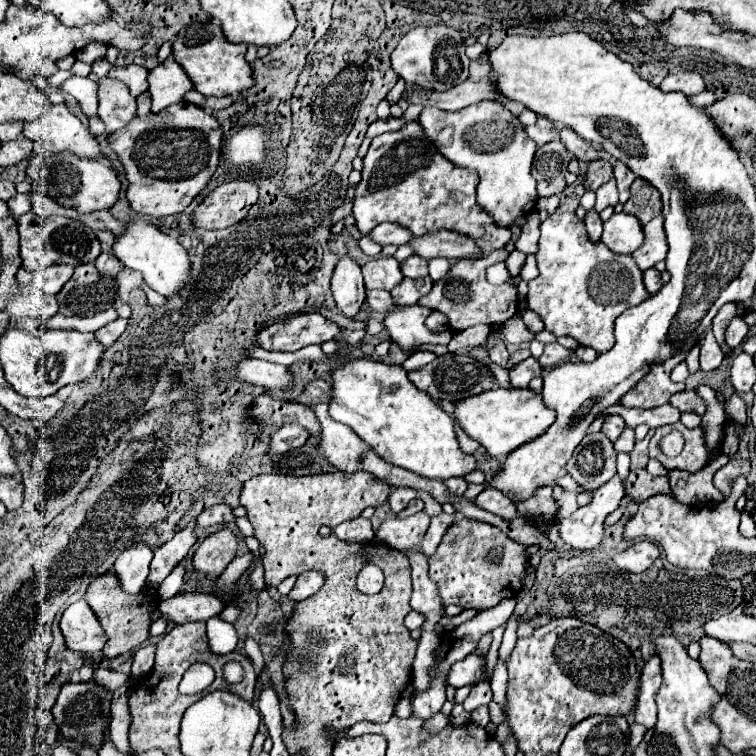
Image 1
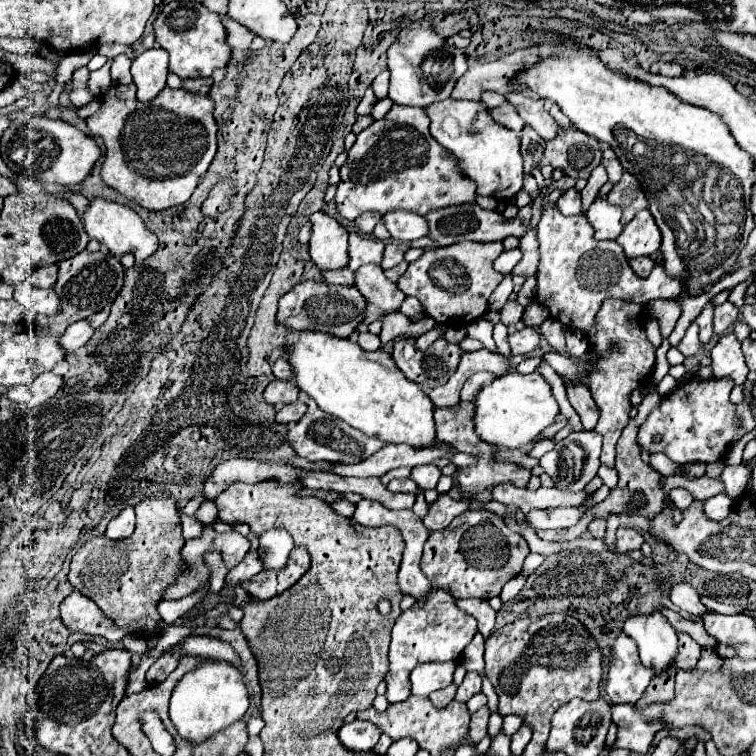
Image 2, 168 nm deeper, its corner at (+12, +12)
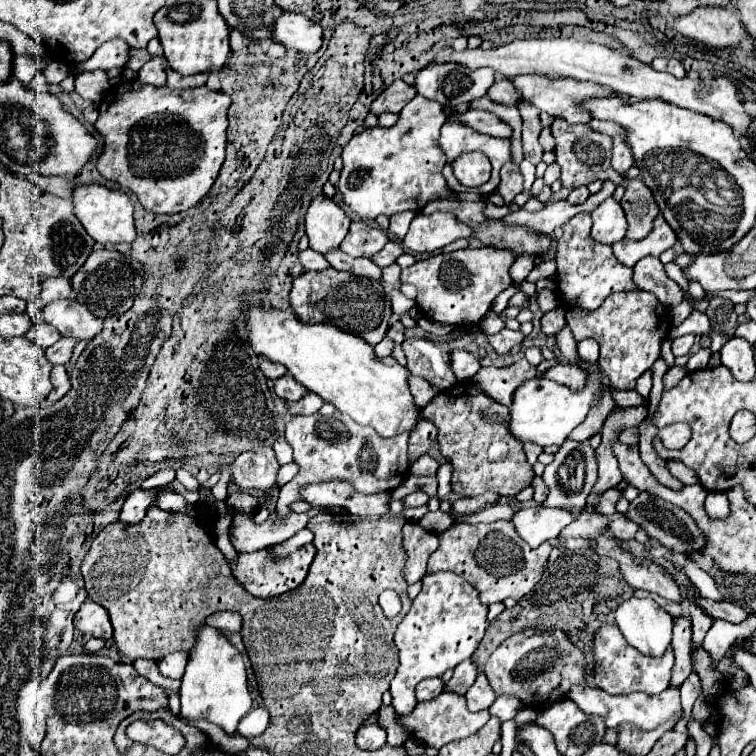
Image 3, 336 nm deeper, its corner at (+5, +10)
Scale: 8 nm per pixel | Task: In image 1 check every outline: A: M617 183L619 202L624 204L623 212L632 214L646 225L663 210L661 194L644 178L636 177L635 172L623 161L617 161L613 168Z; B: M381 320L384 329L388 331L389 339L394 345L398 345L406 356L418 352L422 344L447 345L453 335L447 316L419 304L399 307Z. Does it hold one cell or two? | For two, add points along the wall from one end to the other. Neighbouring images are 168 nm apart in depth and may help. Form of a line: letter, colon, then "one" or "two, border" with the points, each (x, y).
A: two, border (637, 177), (630, 184), (629, 198), (624, 204)
B: two, border (432, 312), (425, 318), (425, 325), (434, 332), (448, 329)

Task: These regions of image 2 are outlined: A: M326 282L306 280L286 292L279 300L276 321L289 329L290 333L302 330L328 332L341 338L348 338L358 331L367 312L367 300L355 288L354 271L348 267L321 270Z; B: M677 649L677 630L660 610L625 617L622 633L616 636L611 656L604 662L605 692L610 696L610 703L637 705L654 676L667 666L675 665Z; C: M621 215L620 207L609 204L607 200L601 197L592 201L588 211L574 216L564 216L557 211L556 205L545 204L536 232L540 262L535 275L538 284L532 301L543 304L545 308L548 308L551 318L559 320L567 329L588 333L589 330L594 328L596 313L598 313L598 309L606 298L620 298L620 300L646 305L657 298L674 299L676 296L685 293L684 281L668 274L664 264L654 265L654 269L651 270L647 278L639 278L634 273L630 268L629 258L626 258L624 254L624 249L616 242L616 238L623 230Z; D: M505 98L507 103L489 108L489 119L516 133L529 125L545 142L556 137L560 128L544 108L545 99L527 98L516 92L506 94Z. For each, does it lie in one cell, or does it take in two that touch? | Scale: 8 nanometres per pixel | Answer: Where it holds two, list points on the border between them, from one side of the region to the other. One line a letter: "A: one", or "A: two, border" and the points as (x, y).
A: two, border (325, 282), (340, 284), (354, 285)
B: two, border (622, 633), (635, 643), (639, 659), (657, 672)
C: two, border (585, 213), (585, 218), (592, 228), (592, 236), (595, 239), (615, 241)
D: two, border (507, 103), (514, 108), (525, 124)

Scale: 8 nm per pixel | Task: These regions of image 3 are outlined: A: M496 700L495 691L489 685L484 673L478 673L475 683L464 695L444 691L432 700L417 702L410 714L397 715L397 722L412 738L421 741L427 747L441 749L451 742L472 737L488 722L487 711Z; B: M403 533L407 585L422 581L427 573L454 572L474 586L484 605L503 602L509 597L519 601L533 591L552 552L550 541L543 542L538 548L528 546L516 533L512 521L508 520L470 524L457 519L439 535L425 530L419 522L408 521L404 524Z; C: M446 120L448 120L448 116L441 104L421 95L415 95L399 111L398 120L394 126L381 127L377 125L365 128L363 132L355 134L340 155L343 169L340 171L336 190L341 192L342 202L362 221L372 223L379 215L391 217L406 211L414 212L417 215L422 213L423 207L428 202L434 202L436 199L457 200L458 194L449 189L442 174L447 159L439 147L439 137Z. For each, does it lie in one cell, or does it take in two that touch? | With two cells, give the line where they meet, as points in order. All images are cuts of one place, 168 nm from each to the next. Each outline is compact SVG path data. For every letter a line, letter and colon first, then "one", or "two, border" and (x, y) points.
A: two, border (464, 695), (465, 704), (469, 709), (473, 711), (484, 709), (486, 711)
B: two, border (438, 535), (438, 545), (427, 558), (425, 569), (428, 572)
C: one

